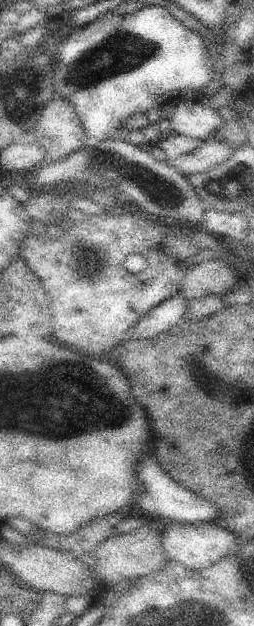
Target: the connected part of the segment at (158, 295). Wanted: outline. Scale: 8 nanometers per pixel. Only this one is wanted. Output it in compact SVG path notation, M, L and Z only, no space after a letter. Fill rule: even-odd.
M139 209L128 211L126 214L116 216L110 213L88 215L86 222L64 226L66 230L62 239L53 240L49 230L37 227L30 231L24 238L21 246L21 257L26 266L40 279L51 300L53 308L53 334L64 342L65 346L74 346L82 352L90 354L106 354L108 356L112 348L131 335L134 326L165 300L172 298L177 292L181 292L181 286L186 272L194 268L202 261L212 258L220 258L220 244L214 240L212 233L198 232L197 243L200 246L198 255L186 260L166 261L159 244L164 236L174 231L184 233L182 230L172 229L168 225L154 222L154 218ZM130 254L142 254L149 261L149 267L140 273L132 273L126 269L124 262Z

